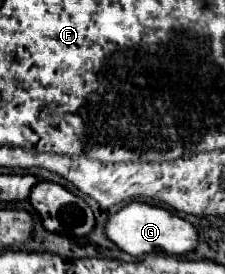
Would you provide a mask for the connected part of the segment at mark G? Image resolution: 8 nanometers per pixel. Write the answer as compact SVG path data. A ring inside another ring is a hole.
M131 202L123 206L117 214L113 214L105 226L105 234L111 242L115 242L123 252L139 258L145 254L169 254L169 256L181 256L197 248L199 234L193 224L187 220L143 202Z

